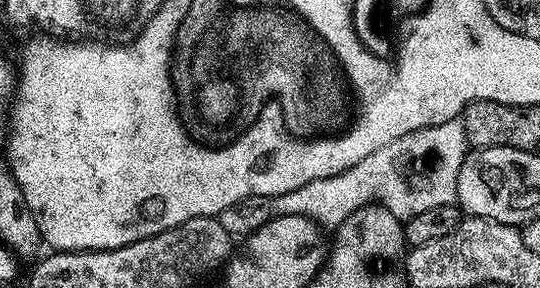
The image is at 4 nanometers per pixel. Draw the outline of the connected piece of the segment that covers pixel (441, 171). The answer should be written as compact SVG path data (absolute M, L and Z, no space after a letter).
M461 120L425 125L408 135L400 135L400 139L392 139L392 143L384 143L380 151L372 151L368 159L360 159L356 167L348 167L340 175L312 179L312 183L280 195L276 198L276 209L279 214L307 217L329 231L337 230L356 210L375 203L399 219L409 219L420 215L420 211L458 201L458 175L467 152L466 127Z

